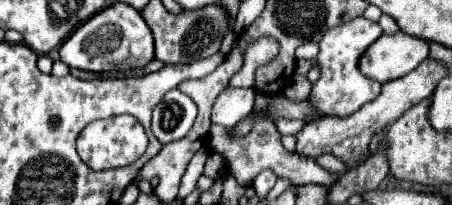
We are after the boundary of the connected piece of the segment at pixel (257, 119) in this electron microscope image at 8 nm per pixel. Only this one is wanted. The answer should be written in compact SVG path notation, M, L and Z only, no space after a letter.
M256 91L256 103L254 103L254 115L252 115L252 131L250 135L242 135L236 137L232 133L232 129L228 127L220 127L220 125L212 125L210 133L208 133L208 147L214 153L220 153L226 165L226 171L236 179L236 183L240 187L248 187L254 183L258 171L274 171L278 177L288 179L294 187L298 185L308 185L308 183L318 183L318 185L326 185L332 187L336 183L336 175L324 171L314 159L308 159L304 155L298 153L288 153L282 143L280 143L280 133L274 125L274 121L268 117L268 101L272 99L272 95L264 95L264 91Z

